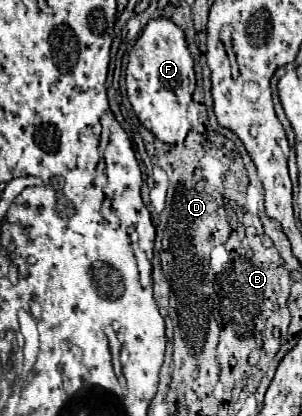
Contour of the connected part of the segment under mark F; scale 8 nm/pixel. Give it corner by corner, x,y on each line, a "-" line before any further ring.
167,18
151,20
135,42
127,64
127,96
139,122
161,142
181,144
191,128
187,106
195,90
193,56
187,48
185,34

